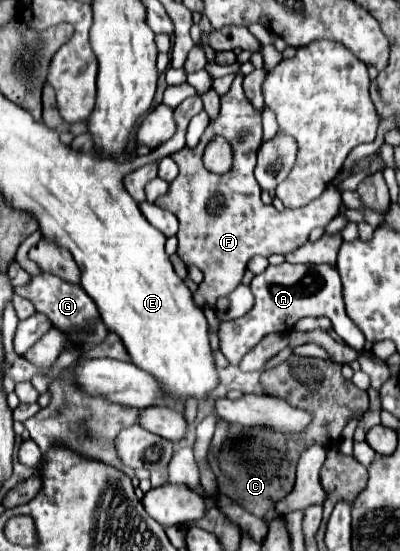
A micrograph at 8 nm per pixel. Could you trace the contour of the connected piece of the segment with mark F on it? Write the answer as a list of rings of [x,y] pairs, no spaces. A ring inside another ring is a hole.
[[[242,73],[234,77],[230,91],[220,99],[218,117],[210,119],[208,125],[212,135],[222,135],[232,145],[234,149],[232,171],[216,175],[202,165],[204,145],[208,143],[208,129],[206,129],[196,147],[186,145],[170,155],[178,165],[180,173],[170,183],[168,193],[156,199],[156,205],[166,207],[180,221],[178,257],[188,265],[194,263],[204,273],[204,281],[192,295],[194,303],[200,309],[204,309],[204,305],[210,305],[214,309],[220,297],[232,293],[244,277],[246,263],[254,255],[270,257],[272,253],[290,253],[298,249],[308,241],[310,231],[314,227],[326,227],[338,215],[340,207],[340,193],[334,189],[334,185],[328,185],[318,199],[298,209],[278,211],[274,205],[264,205],[260,201],[260,185],[254,179],[254,165],[256,165],[256,151],[262,143],[262,119],[260,111],[246,99],[242,79],[244,79]]]

